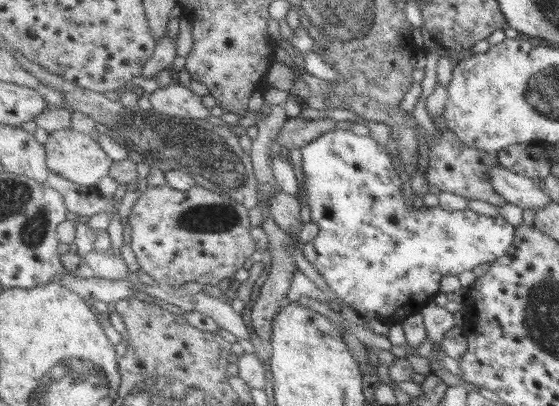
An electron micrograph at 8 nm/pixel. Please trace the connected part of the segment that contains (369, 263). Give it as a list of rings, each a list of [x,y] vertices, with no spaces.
[[[336,130],[324,134],[319,139],[313,141],[310,145],[302,149],[303,155],[303,172],[306,178],[305,186],[308,189],[308,203],[311,207],[312,220],[317,223],[320,228],[319,235],[307,245],[303,247],[306,259],[317,269],[317,271],[326,279],[330,294],[337,304],[346,304],[352,307],[359,315],[367,320],[377,319],[387,326],[402,324],[409,316],[415,313],[422,313],[423,308],[434,299],[435,295],[442,292],[442,281],[446,275],[461,275],[465,271],[475,271],[479,265],[483,263],[493,264],[500,257],[507,255],[509,250],[515,244],[515,236],[517,236],[517,226],[513,225],[506,217],[491,217],[481,215],[481,213],[469,210],[453,211],[445,209],[438,205],[430,209],[417,209],[415,206],[409,206],[405,201],[403,192],[403,181],[401,175],[389,155],[390,151],[386,144],[375,141],[371,136],[357,135],[353,131]]]

